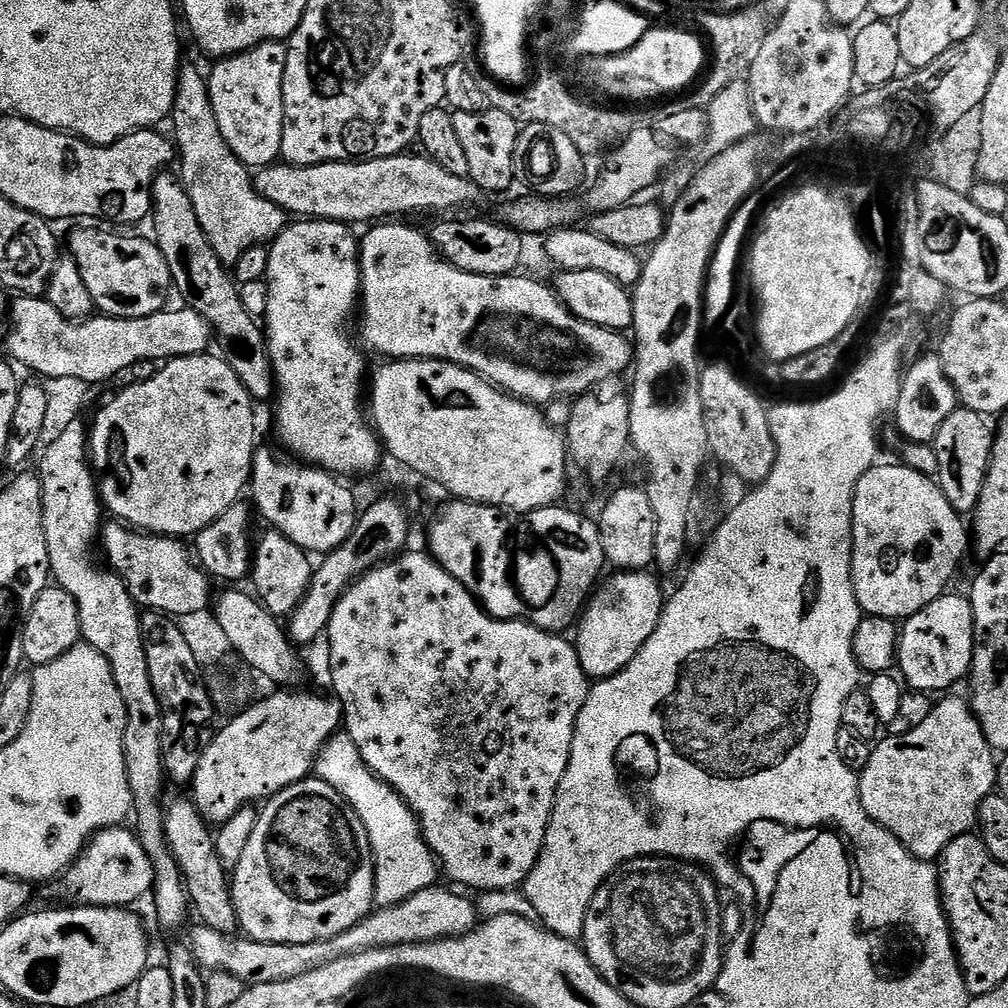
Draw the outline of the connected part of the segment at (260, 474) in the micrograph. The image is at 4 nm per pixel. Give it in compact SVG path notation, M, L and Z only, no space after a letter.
M257 447L256 457L252 463L252 478L250 481L251 503L269 520L271 527L281 532L290 542L304 549L309 554L327 554L342 546L350 534L356 529L358 507L356 496L347 488L343 479L337 478L333 473L322 468L314 468L295 459L283 460L272 448Z

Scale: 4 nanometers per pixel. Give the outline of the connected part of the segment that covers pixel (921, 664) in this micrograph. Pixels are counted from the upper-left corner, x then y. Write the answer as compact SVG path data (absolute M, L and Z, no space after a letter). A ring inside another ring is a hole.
M952 595L939 596L930 602L930 606L918 610L918 614L903 621L896 662L903 683L913 692L947 693L952 690L947 688L954 687L972 671L972 655L976 649L976 622L972 602L967 595Z

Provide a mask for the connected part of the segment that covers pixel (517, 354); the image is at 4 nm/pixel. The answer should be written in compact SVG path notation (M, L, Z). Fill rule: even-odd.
M380 222L369 230L359 241L360 246L360 279L362 281L362 316L364 321L360 324L360 336L365 349L373 348L381 352L384 358L392 360L448 360L463 368L469 368L471 372L477 372L483 380L505 391L517 400L526 400L529 404L547 406L554 400L565 398L579 398L596 390L603 380L616 376L633 367L634 348L631 343L623 340L619 331L611 328L603 328L597 324L591 324L585 320L579 320L576 315L560 300L551 287L539 284L528 276L513 274L510 276L483 276L482 274L466 274L466 270L458 270L450 262L446 262L436 251L427 231L419 232L404 222Z

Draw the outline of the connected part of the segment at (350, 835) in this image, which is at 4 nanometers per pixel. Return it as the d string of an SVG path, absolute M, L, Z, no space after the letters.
M309 778L300 780L297 784L291 784L277 796L267 797L266 803L259 809L254 834L250 834L250 842L246 846L246 851L242 853L238 866L231 873L230 887L232 905L236 907L239 931L250 940L256 940L258 943L296 944L318 943L334 938L366 919L373 911L376 902L376 864L372 861L372 847L370 838L366 834L366 826L362 826L362 818L358 818L355 810L346 802L346 798L342 798L342 794L338 794L338 790L334 790L334 786L330 786L325 780Z

